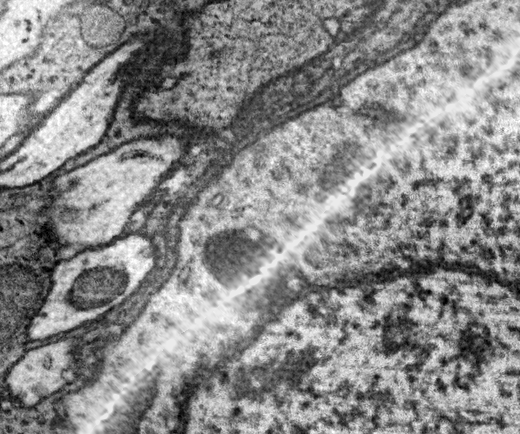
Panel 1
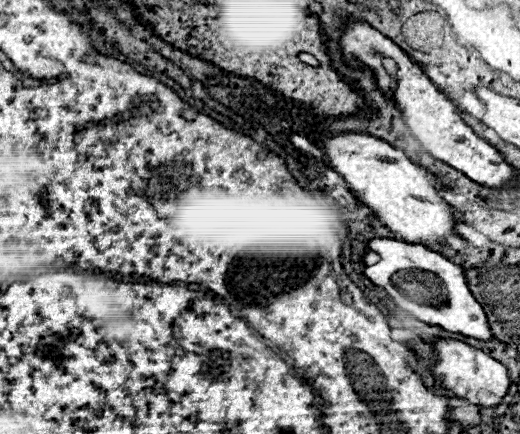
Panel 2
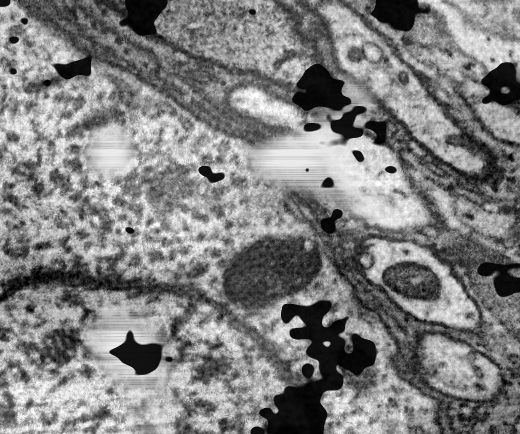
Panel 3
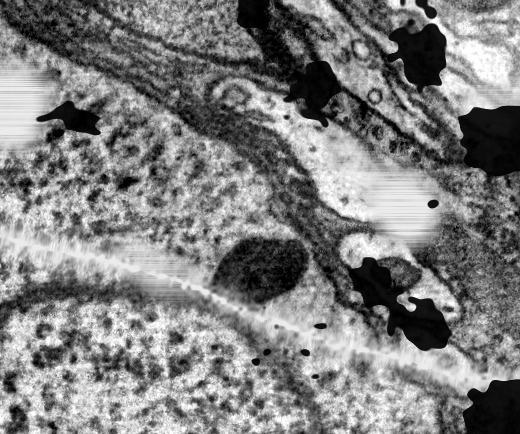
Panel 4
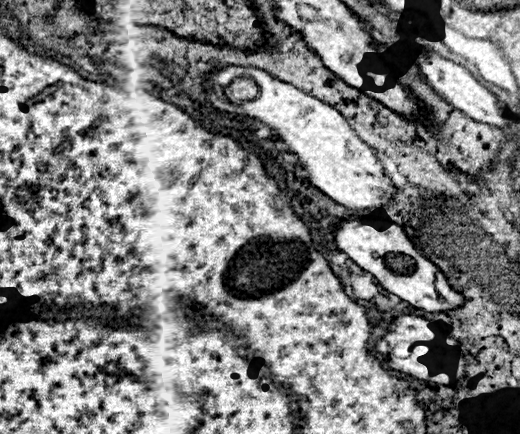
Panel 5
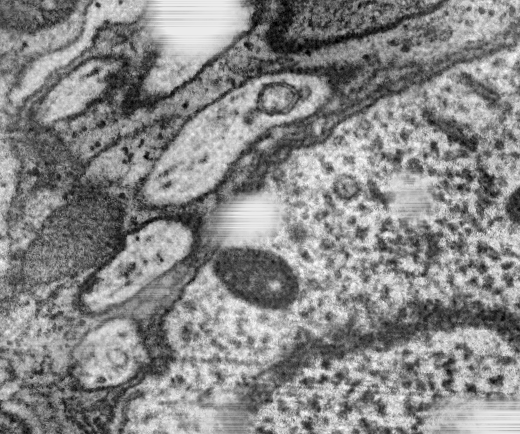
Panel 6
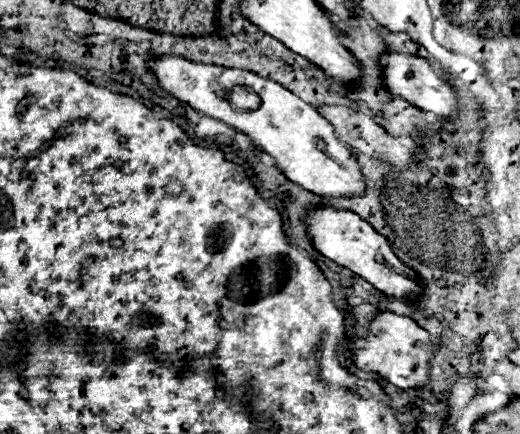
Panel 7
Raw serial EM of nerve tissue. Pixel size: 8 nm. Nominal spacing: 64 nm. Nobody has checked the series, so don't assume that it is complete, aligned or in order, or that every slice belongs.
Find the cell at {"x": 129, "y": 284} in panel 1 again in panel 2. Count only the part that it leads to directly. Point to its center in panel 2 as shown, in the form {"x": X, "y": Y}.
{"x": 425, "y": 285}

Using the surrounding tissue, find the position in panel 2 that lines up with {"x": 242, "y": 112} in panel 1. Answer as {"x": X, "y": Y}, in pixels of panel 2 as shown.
{"x": 282, "y": 117}

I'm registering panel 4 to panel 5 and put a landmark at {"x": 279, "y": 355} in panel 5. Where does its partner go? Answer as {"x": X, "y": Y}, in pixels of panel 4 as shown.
{"x": 290, "y": 366}

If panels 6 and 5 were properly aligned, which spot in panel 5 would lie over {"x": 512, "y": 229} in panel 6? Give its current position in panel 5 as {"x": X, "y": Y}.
{"x": 8, "y": 238}

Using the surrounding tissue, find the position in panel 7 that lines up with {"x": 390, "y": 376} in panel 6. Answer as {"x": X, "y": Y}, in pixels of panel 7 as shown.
{"x": 129, "y": 376}

